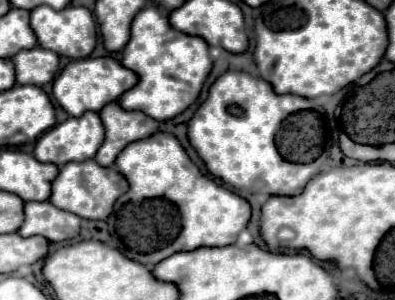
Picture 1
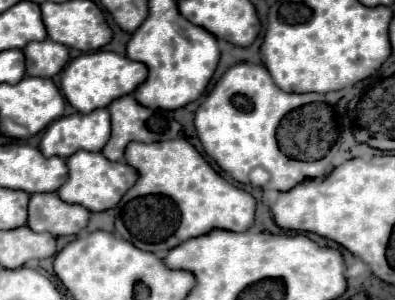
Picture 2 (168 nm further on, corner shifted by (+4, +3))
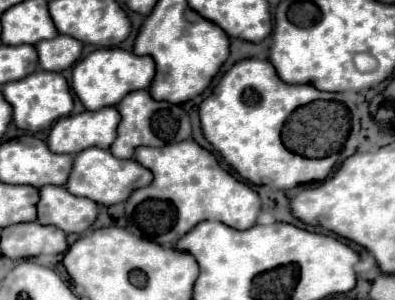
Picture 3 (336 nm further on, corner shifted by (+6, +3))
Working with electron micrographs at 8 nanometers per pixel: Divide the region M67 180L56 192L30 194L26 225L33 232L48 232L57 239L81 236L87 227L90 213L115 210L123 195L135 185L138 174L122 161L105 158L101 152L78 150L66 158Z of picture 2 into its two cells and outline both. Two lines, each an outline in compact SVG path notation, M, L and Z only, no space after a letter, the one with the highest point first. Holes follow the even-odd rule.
M78 150L66 158L66 165L68 168L67 180L59 187L59 190L56 190L57 196L67 204L83 206L90 213L117 209L118 202L123 195L137 182L138 174L133 167L125 163L124 160L108 160L101 152Z
M56 192L30 194L26 225L33 232L48 232L57 239L81 236L87 227L90 212L79 204L67 204Z

